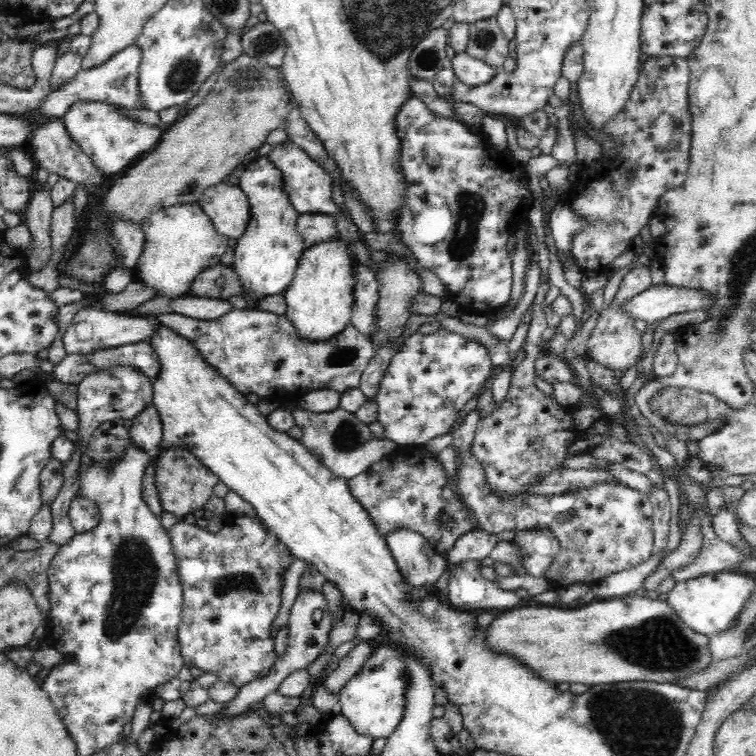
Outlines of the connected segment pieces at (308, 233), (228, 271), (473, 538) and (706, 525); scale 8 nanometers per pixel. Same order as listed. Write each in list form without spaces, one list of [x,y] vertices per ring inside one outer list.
[[[302,214],[296,222],[296,230],[302,235],[306,247],[339,234],[333,215]]]
[[[223,263],[205,268],[192,281],[189,295],[220,300],[228,300],[232,296],[242,297],[238,274],[232,266]]]
[[[473,530],[460,536],[444,558],[448,566],[468,562],[468,560],[480,561],[489,556],[491,550],[498,542],[498,535],[490,534],[482,530]]]
[[[701,506],[694,508],[700,514],[702,526],[702,550],[694,562],[670,572],[676,583],[701,577],[703,574],[728,571],[731,566],[745,560],[740,551],[720,540],[714,531],[712,519],[707,517]]]

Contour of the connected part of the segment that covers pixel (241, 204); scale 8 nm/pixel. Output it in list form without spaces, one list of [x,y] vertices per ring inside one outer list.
[[[219,183],[206,188],[198,203],[216,227],[217,234],[228,238],[242,236],[252,218],[248,195],[240,186]]]

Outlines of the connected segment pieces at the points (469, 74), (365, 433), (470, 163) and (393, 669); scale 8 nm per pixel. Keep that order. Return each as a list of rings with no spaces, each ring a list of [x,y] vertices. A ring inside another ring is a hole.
[[[462,51],[456,53],[451,60],[452,69],[462,84],[477,87],[490,82],[495,77],[496,68],[492,68],[479,58],[472,58],[468,53]]]
[[[299,406],[293,409],[291,414],[295,426],[303,432],[301,444],[338,478],[345,478],[347,481],[366,472],[370,465],[382,461],[397,446],[394,440],[386,439],[386,436],[383,439],[376,438],[370,431],[369,424],[362,423],[356,414],[348,413],[340,408],[316,414],[303,410]]]
[[[418,97],[406,99],[402,106],[395,112],[394,128],[399,138],[399,158],[397,159],[397,170],[400,171],[404,179],[403,193],[399,204],[399,211],[395,214],[394,228],[399,232],[402,242],[412,251],[413,257],[420,266],[432,270],[446,286],[448,299],[456,302],[462,310],[469,312],[479,312],[483,314],[492,314],[507,304],[511,295],[511,286],[513,285],[513,268],[511,257],[506,251],[506,242],[508,237],[519,228],[522,221],[528,215],[528,210],[533,202],[532,193],[528,189],[528,178],[525,167],[522,162],[513,159],[509,151],[498,151],[492,148],[481,133],[480,128],[474,129],[466,123],[452,118],[446,118],[445,115],[436,115],[426,103]]]
[[[388,645],[374,647],[362,668],[344,684],[339,692],[339,703],[344,718],[362,736],[388,738],[404,718],[409,675],[405,658]]]

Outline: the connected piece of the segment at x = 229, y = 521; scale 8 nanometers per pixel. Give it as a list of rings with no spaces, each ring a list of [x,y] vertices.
[[[226,515],[224,528],[218,534],[210,534],[185,521],[178,521],[168,533],[183,588],[182,620],[177,630],[183,661],[203,672],[214,672],[220,681],[231,682],[238,688],[260,678],[278,658],[270,626],[280,610],[282,576],[294,556],[258,518],[248,516]]]

